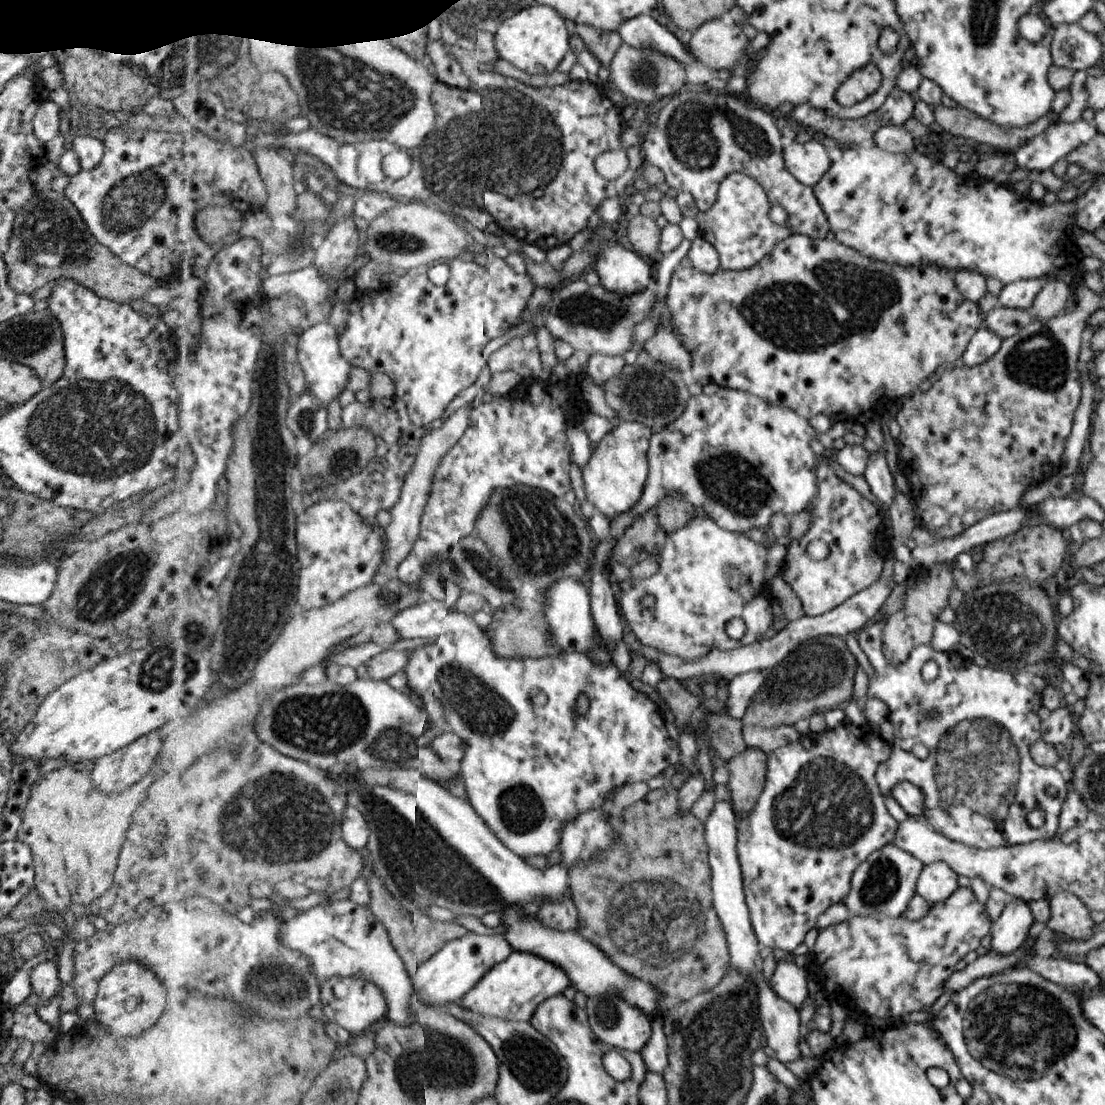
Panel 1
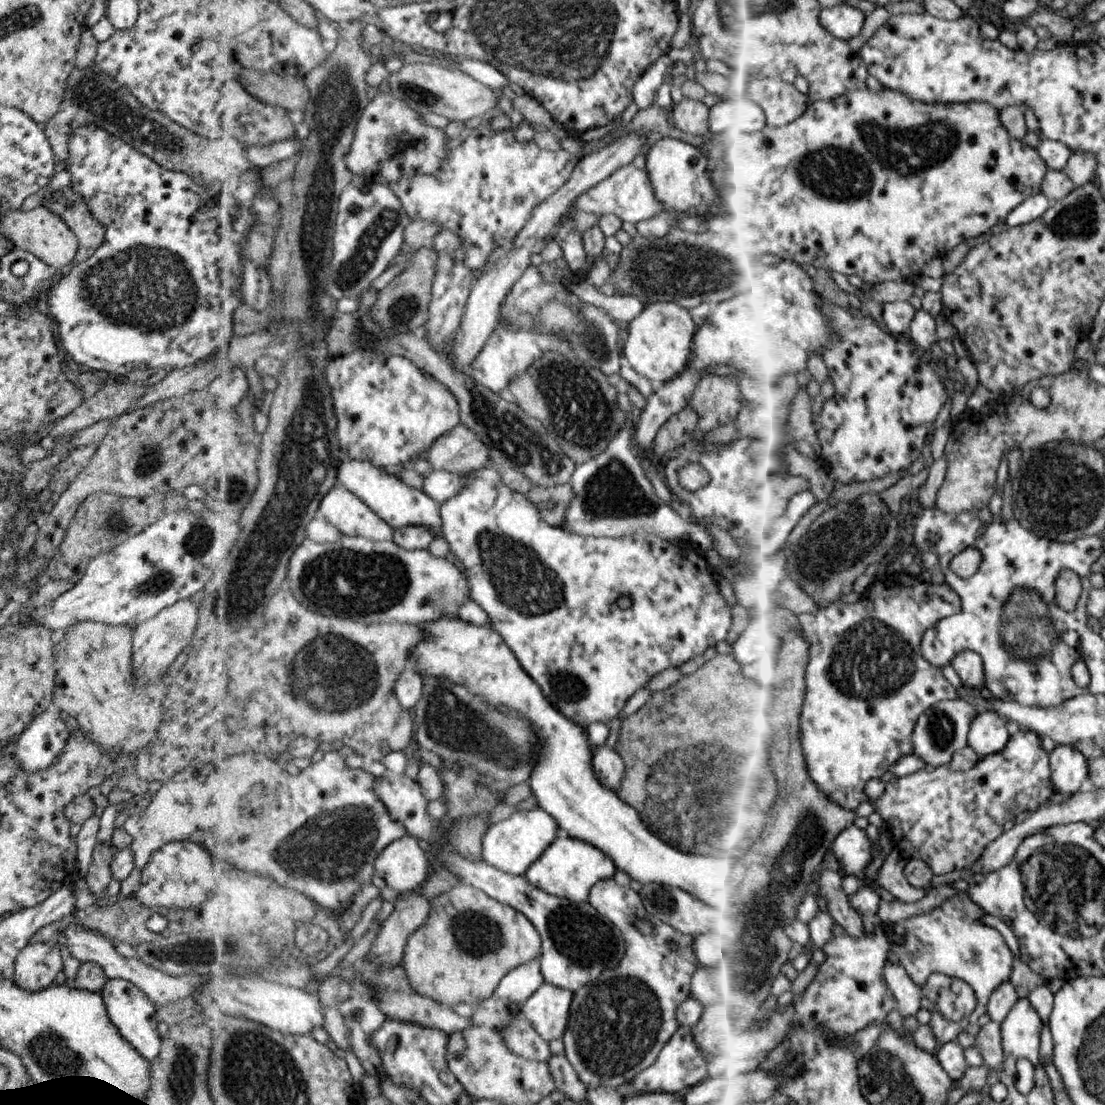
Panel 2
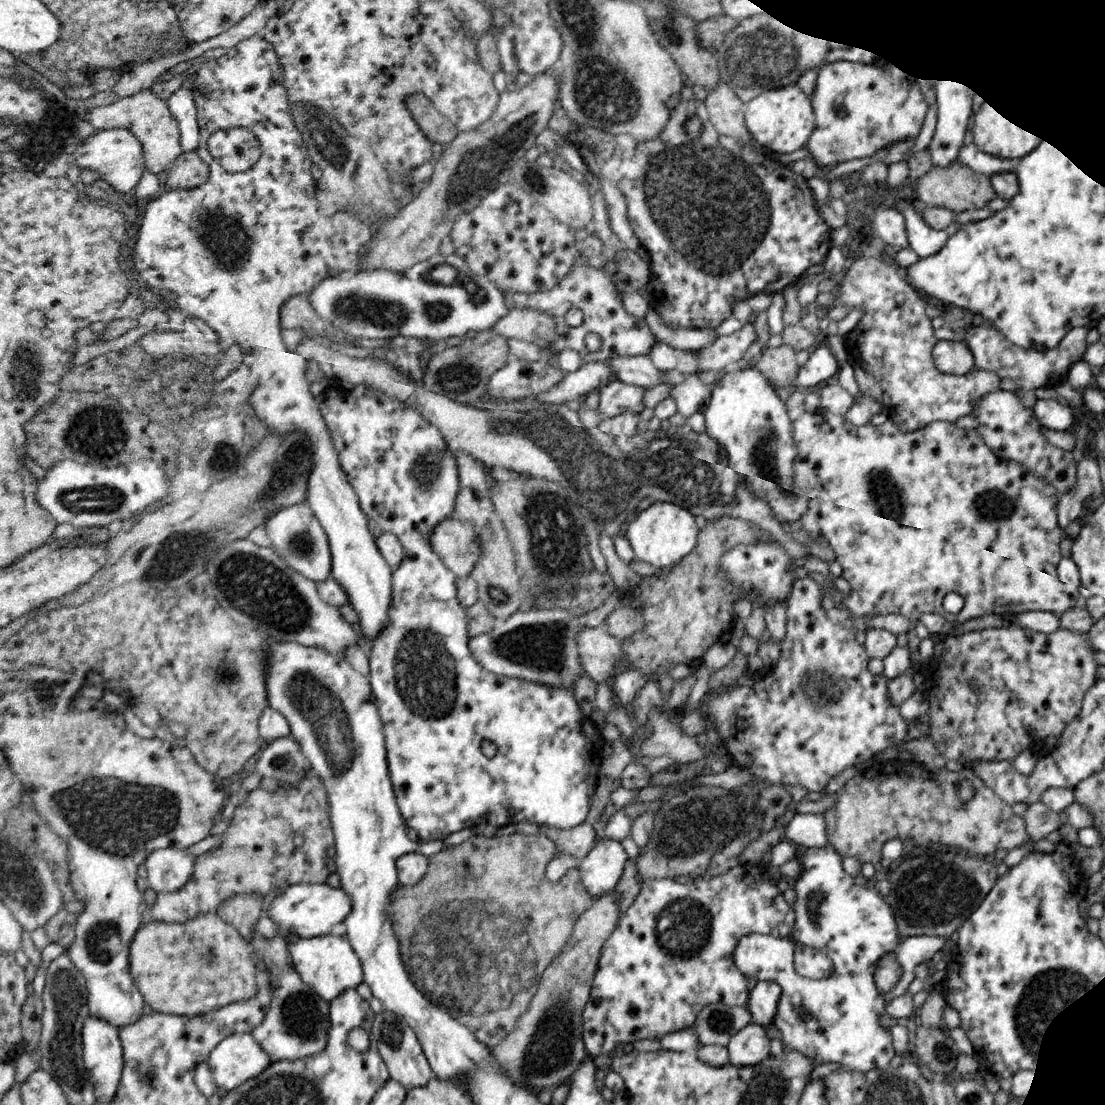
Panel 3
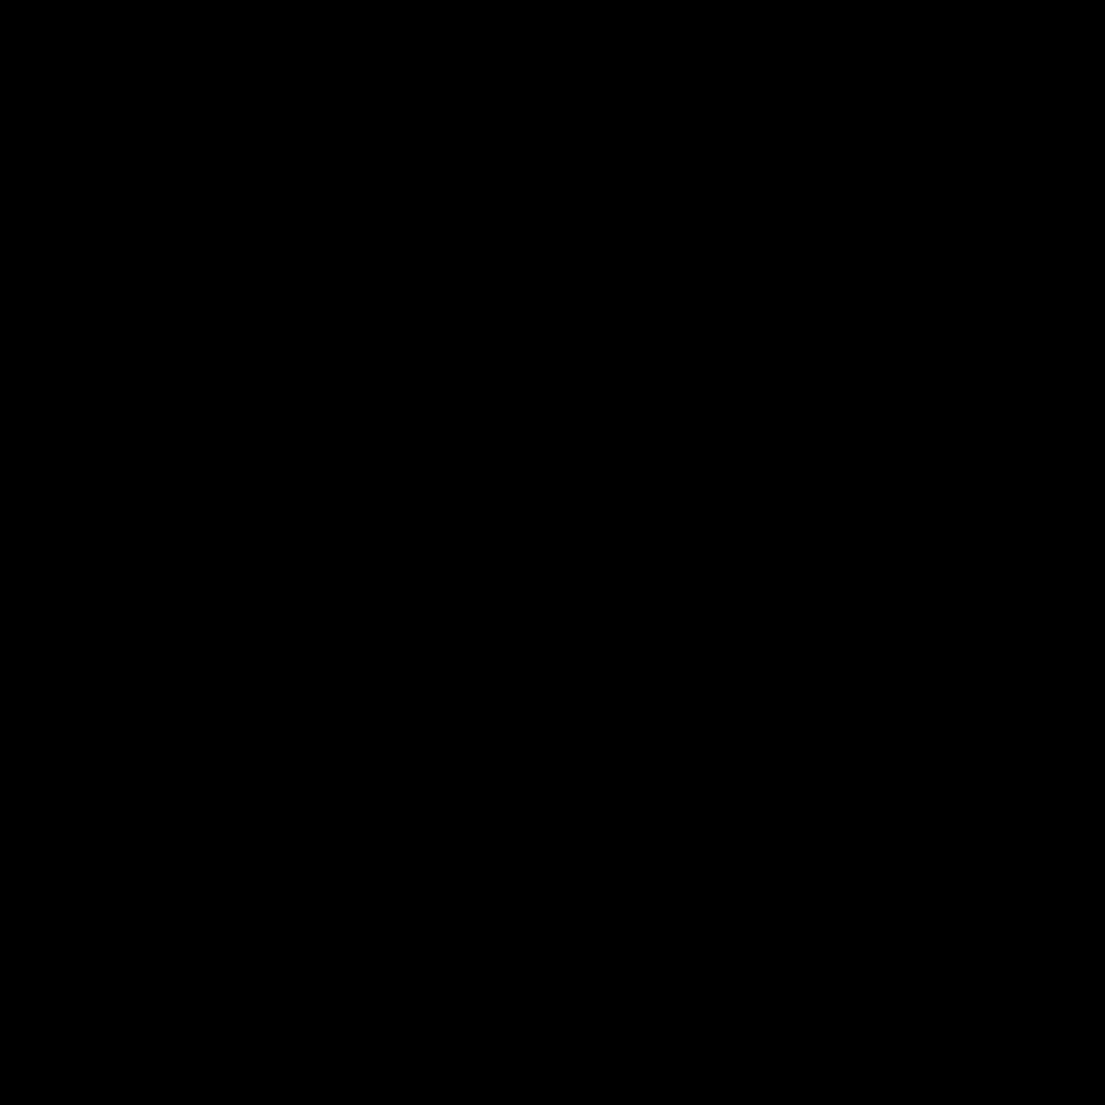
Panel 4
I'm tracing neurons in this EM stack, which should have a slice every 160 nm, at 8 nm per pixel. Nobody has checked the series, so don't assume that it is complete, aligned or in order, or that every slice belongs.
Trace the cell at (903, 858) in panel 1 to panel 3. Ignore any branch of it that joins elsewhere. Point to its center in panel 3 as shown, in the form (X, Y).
(716, 1024)

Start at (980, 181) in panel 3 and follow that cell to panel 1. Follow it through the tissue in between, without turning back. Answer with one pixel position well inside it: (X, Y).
(692, 2)

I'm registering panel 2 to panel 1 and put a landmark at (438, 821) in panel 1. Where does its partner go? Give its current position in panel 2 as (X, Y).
(483, 699)

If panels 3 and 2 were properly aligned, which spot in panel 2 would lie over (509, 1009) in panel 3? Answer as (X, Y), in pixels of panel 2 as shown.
(756, 812)

